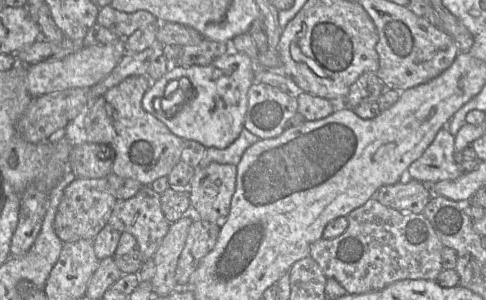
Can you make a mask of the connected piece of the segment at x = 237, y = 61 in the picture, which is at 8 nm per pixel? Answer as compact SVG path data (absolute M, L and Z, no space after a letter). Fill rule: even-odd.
M230 50L226 54L217 58L208 65L194 65L183 67L180 65L171 65L168 71L151 85L142 98L142 107L148 113L156 116L168 129L184 140L194 140L201 143L206 148L224 149L233 143L244 128L244 120L248 107L248 90L255 82L255 65L250 57L244 53ZM172 80L180 82L181 91L185 96L181 107L171 107L164 111L164 114L156 112L153 106L153 100L164 96L167 84Z

